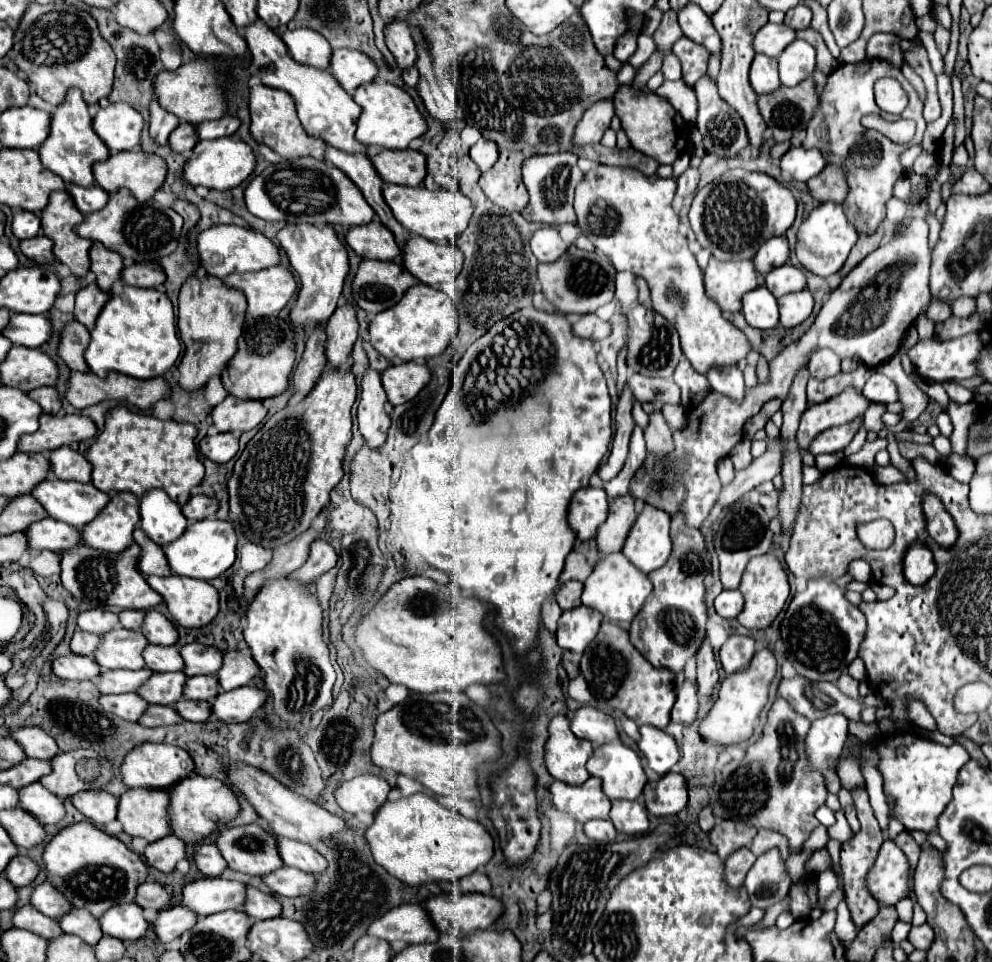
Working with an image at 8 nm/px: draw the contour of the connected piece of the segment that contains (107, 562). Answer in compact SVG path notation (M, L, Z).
M133 544L131 548L111 554L93 550L89 546L75 546L73 550L67 550L61 558L61 580L63 588L71 592L73 598L77 598L87 608L117 608L117 610L149 610L157 606L163 598L149 588L147 580L137 572L137 556L141 554L141 548Z

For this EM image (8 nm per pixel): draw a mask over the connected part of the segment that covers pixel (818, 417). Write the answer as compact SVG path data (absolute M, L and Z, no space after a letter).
M847 388L841 394L821 404L813 404L801 416L797 428L797 446L801 448L801 452L805 452L805 448L809 448L809 444L813 442L813 436L821 434L831 426L841 426L851 422L853 418L863 414L867 406L869 400L865 400L865 396L855 388Z

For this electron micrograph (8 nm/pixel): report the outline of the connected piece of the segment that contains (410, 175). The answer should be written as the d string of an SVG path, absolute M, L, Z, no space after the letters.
M381 150L371 158L379 176L389 184L419 186L427 174L425 156L417 150Z

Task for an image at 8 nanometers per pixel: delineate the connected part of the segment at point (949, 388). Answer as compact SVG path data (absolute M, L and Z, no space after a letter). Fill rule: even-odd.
M947 380L947 382L941 382L941 386L945 388L945 392L949 394L951 400L963 404L963 402L969 402L971 400L971 390L967 390L965 386L961 386L959 382L955 380Z

